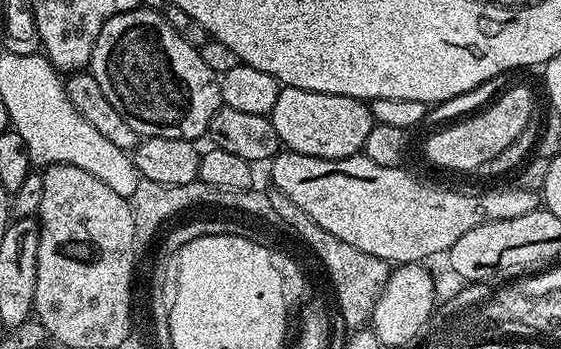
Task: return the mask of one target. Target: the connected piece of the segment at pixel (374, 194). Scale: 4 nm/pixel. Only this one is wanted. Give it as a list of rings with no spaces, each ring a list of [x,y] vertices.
[[[281,150],[270,160],[272,184],[275,190],[286,193],[298,209],[302,209],[326,233],[334,233],[346,245],[362,249],[362,253],[374,253],[389,265],[401,263],[423,264],[432,254],[448,251],[462,237],[483,223],[506,221],[510,217],[526,217],[526,213],[537,210],[538,195],[528,187],[500,187],[497,191],[484,191],[481,195],[467,195],[464,191],[447,191],[444,187],[431,187],[419,183],[412,175],[404,172],[403,166],[383,167],[374,165],[363,153],[345,159],[319,159],[313,155],[303,155],[297,151]]]

